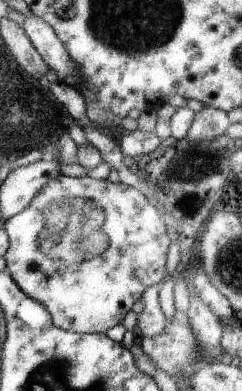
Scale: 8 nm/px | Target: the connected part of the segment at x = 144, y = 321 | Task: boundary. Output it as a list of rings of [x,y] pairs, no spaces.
[[[160,283],[149,286],[144,295],[140,298],[143,302],[144,310],[137,316],[137,328],[143,337],[153,338],[159,336],[167,323],[163,314],[159,293],[162,288]]]

